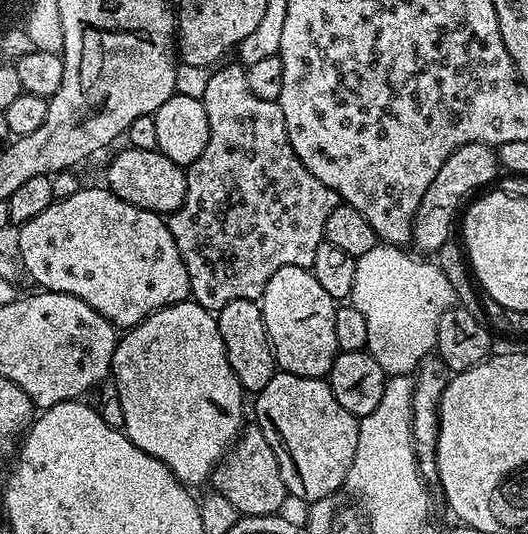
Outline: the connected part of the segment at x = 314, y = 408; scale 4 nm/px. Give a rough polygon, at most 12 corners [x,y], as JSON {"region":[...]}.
{"region":[[276,372],[252,402],[286,493],[337,495],[359,419],[329,381]]}

